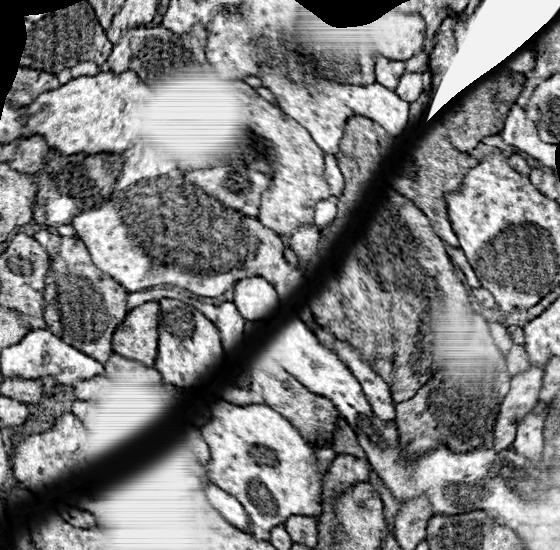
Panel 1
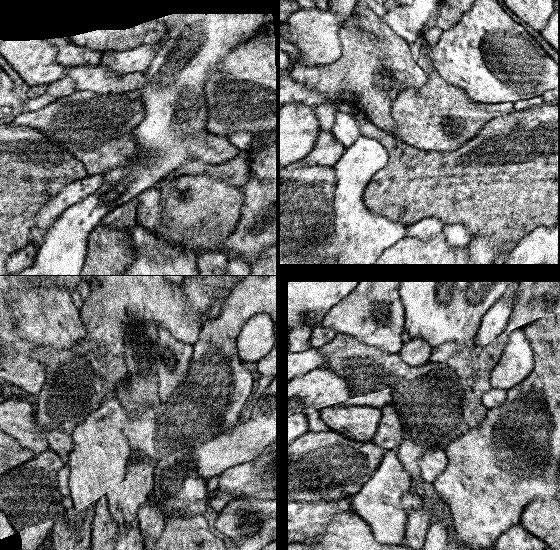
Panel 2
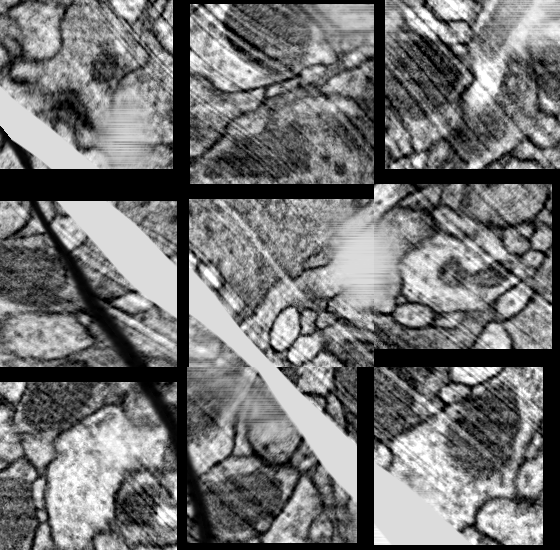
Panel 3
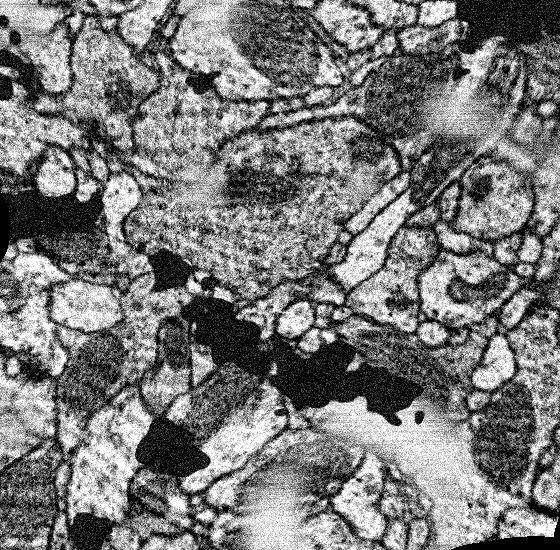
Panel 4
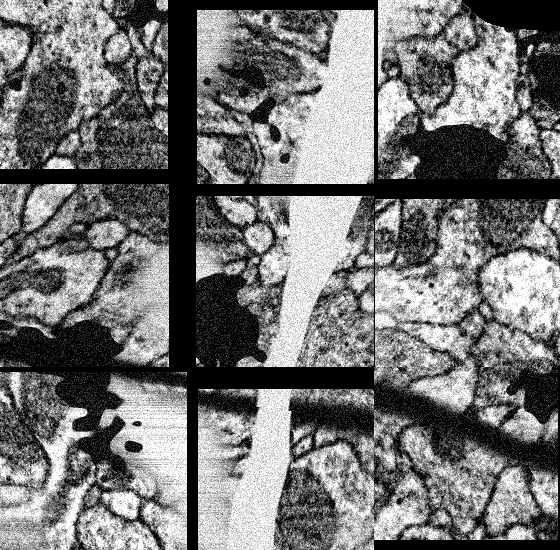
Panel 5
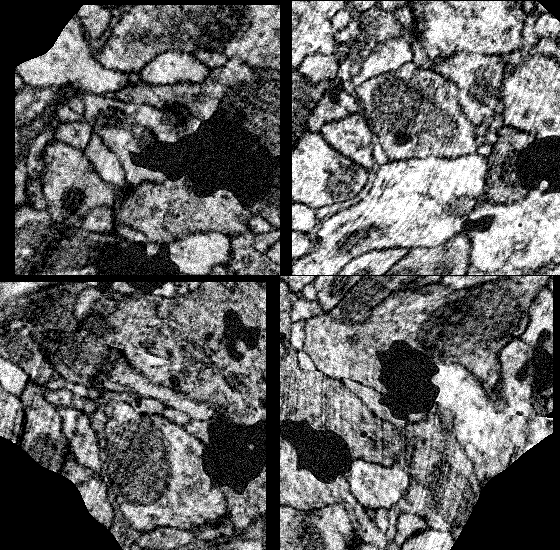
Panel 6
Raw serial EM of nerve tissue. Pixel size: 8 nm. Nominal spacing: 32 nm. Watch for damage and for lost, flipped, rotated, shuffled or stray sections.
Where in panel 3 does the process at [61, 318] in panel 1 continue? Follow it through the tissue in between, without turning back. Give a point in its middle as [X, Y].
[231, 500]

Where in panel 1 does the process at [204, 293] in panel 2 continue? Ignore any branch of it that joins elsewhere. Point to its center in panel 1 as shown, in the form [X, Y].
[304, 242]

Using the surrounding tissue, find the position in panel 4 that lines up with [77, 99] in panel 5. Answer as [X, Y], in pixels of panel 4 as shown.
[474, 441]

